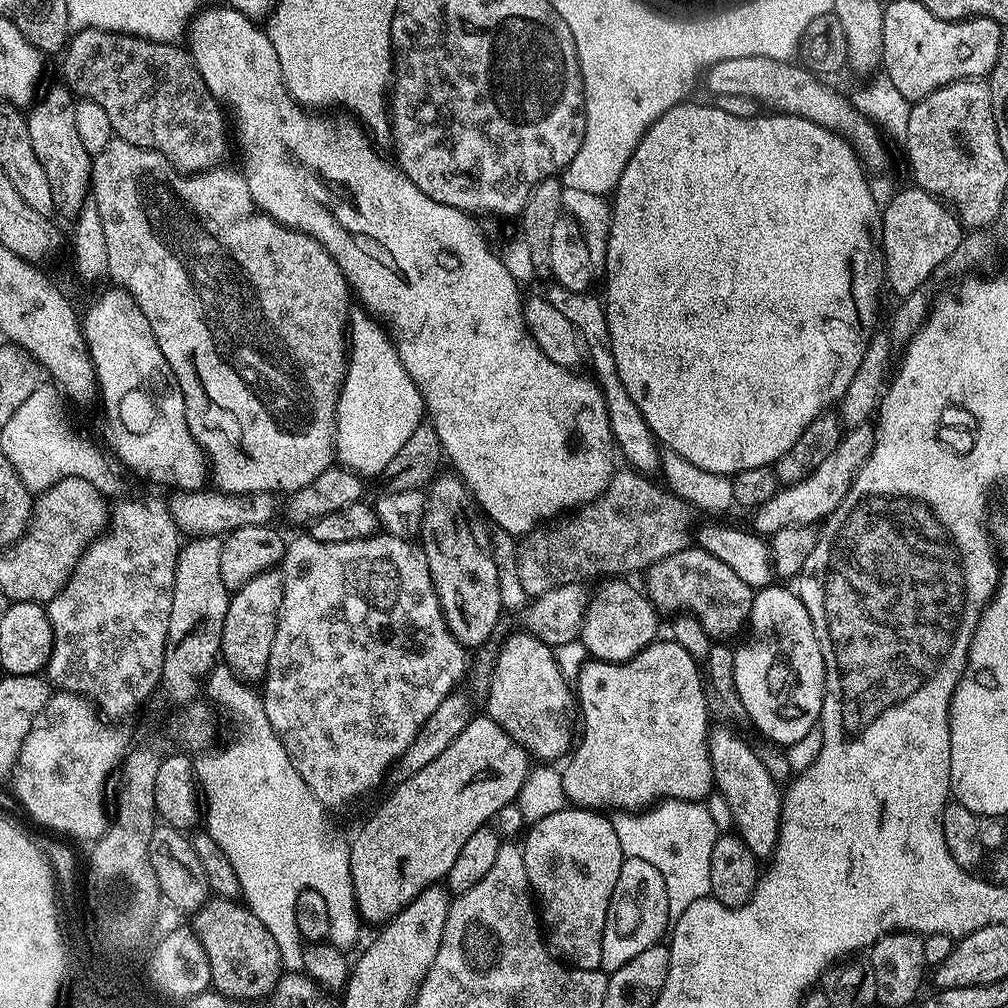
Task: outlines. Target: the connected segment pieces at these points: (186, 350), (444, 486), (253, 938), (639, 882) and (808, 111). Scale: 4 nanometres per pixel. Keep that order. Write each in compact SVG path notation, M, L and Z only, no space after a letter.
M113 138L106 150L102 150L92 162L91 197L102 214L102 231L106 233L106 254L110 257L108 276L113 285L130 293L134 302L146 314L150 330L158 342L158 350L166 354L172 376L178 382L184 399L186 426L204 451L210 469L210 480L219 491L234 496L247 492L278 492L294 494L302 486L310 486L322 470L333 467L336 451L336 407L340 387L348 369L348 345L350 332L350 289L348 279L330 258L330 254L312 236L297 228L279 224L267 212L257 210L254 198L250 198L250 186L243 171L217 166L205 172L185 174L160 152L130 142Z
M455 474L437 475L428 485L418 543L426 554L430 578L438 594L450 634L465 650L480 648L496 632L502 609L498 594L498 566L492 553L489 521L480 510L467 484Z
M210 898L191 917L190 927L209 959L215 991L234 1000L256 1002L279 985L282 965L278 946L270 938L270 930L239 899Z
M642 858L625 859L618 874L618 886L614 886L614 894L610 898L606 930L602 930L600 968L608 974L622 970L622 966L638 958L642 950L650 950L650 946L661 943L669 928L670 909L662 874L658 874L650 862L642 862Z
M726 58L726 62L714 62L702 73L702 84L712 91L713 97L739 94L742 98L754 98L763 105L770 104L777 113L785 116L806 118L823 128L843 129L843 124L852 112L847 95L835 92L823 84L819 75L813 74L807 67L798 68L794 62L754 58Z

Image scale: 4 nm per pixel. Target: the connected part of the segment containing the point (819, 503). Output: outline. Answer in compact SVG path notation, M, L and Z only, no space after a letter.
M871 423L859 424L856 428L848 428L840 437L838 450L830 454L830 458L822 461L822 466L814 470L802 482L781 487L780 491L770 498L760 508L755 509L755 531L761 537L770 538L778 530L786 526L812 526L823 521L838 505L842 498L846 498L848 488L855 478L857 470L864 465L866 458L871 454L872 447L876 445L876 433Z

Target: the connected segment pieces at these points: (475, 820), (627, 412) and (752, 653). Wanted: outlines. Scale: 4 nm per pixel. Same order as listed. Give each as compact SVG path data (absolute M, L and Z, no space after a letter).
M486 714L473 715L466 730L462 730L462 734L458 734L458 738L454 738L454 742L450 746L446 746L446 750L442 750L442 754L438 754L438 758L434 758L434 762L430 762L430 766L422 766L422 770L405 775L404 781L381 802L380 809L361 826L360 833L354 838L351 837L350 874L356 895L356 910L361 917L365 921L387 922L397 916L418 894L422 894L422 890L426 890L431 884L440 884L447 877L450 866L454 866L454 861L458 859L458 853L462 851L462 846L466 846L470 834L474 834L474 830L485 827L489 822L495 821L504 807L517 799L529 771L530 757L526 749L518 742L514 742L514 738L510 738L510 734L506 734L506 730L502 730L502 726L498 726Z
M555 282L549 283L547 286L552 290L550 306L556 304L555 308L562 310L562 314L566 314L566 318L570 318L570 322L574 322L574 326L580 332L580 337L584 339L586 360L589 365L592 363L592 372L596 375L594 377L595 383L604 393L604 405L608 411L612 439L619 455L623 459L625 456L632 463L629 465L636 470L656 468L659 464L661 467L661 449L658 447L656 435L652 433L650 426L642 418L642 410L638 410L638 406L634 406L634 398L630 398L630 394L626 394L626 386L622 386L622 378L618 378L618 362L614 362L612 347L608 344L610 334L608 333L603 299L599 295L592 296L593 294L571 292Z
M772 582L753 595L747 627L748 641L735 649L734 658L734 686L738 690L740 708L752 719L753 726L764 735L761 737L765 741L777 746L798 742L802 734L819 725L824 705L824 659L814 634L814 622L810 622L806 606L791 587Z

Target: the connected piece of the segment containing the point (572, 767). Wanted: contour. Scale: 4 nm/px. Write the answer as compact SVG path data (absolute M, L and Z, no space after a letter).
M670 638L657 639L656 643L646 646L634 658L621 664L611 664L605 660L592 660L585 663L583 671L580 672L575 681L574 688L578 693L578 716L579 719L584 719L584 733L581 736L579 733L578 743L571 749L570 755L567 757L566 763L568 765L562 768L563 776L561 778L567 799L573 805L594 810L638 810L663 799L704 802L713 795L716 775L712 769L708 700L704 697L706 684L702 679L701 665L690 654L686 654L686 650L682 650L682 646L678 646L678 642L674 642Z

